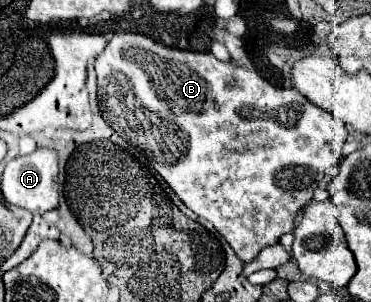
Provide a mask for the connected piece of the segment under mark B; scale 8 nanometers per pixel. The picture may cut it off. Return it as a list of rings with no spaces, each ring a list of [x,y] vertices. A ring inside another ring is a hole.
[[[117,33],[107,43],[105,51],[95,61],[97,71],[97,101],[103,119],[107,125],[119,133],[125,141],[133,143],[137,149],[141,149],[151,163],[151,167],[167,181],[167,185],[177,193],[177,197],[199,217],[213,223],[213,227],[227,239],[227,243],[235,249],[241,261],[251,261],[263,247],[273,245],[279,241],[283,233],[289,233],[295,227],[295,219],[299,211],[313,199],[313,191],[319,187],[321,179],[325,177],[325,171],[341,161],[341,147],[347,139],[345,123],[333,117],[331,113],[319,109],[311,101],[307,101],[297,89],[279,89],[271,85],[267,79],[263,79],[255,69],[245,69],[235,63],[219,61],[211,51],[185,51],[185,49],[173,49],[161,43],[155,43],[153,39],[137,33]]]

